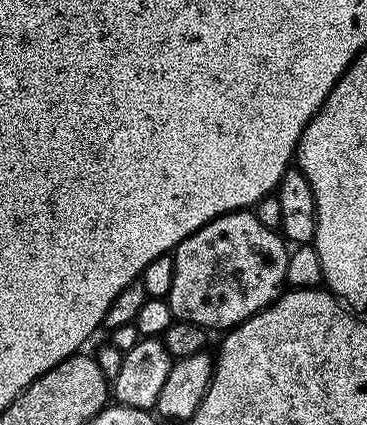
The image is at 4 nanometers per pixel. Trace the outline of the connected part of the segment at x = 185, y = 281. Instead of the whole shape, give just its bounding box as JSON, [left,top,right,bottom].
[168,210,290,330]

